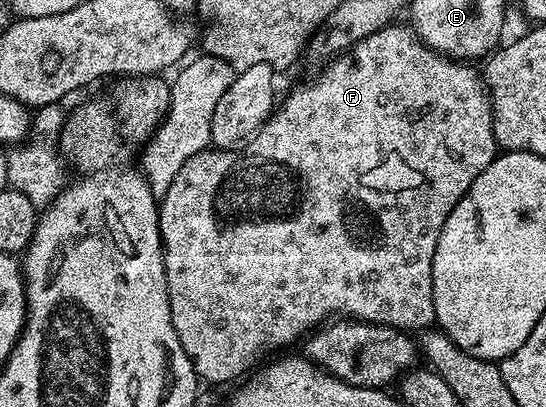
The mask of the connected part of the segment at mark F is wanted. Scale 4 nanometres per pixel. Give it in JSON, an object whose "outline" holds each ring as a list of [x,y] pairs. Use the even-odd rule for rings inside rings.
{"outline":[[[392,23],[381,31],[361,39],[352,49],[339,54],[330,65],[322,66],[318,70],[319,77],[313,78],[308,85],[297,86],[284,101],[282,98],[281,104],[267,118],[267,122],[259,128],[258,133],[238,151],[214,147],[205,148],[197,155],[193,155],[193,159],[189,159],[189,163],[185,163],[185,167],[181,167],[181,171],[177,171],[177,179],[173,179],[173,183],[169,183],[169,191],[165,191],[165,195],[159,201],[159,234],[163,240],[169,307],[173,315],[173,327],[177,331],[177,339],[181,339],[181,347],[185,347],[185,355],[189,355],[200,382],[212,381],[215,385],[223,385],[226,381],[236,380],[235,382],[238,382],[244,376],[242,373],[258,357],[263,357],[266,353],[273,352],[274,349],[283,349],[286,345],[293,344],[294,341],[300,340],[299,342],[302,342],[312,331],[340,315],[357,321],[371,321],[374,325],[392,325],[394,329],[404,331],[412,331],[411,329],[422,331],[430,329],[436,324],[435,308],[433,307],[433,271],[431,268],[433,267],[433,251],[437,251],[437,239],[441,239],[441,227],[445,227],[445,219],[449,219],[449,211],[453,211],[453,207],[457,207],[457,203],[461,203],[465,191],[469,191],[469,187],[473,187],[473,179],[477,179],[477,175],[481,175],[481,171],[485,171],[485,167],[489,167],[489,163],[495,161],[497,146],[493,135],[491,99],[487,96],[487,87],[480,70],[474,64],[452,61],[450,57],[445,57],[442,53],[435,53],[406,24],[403,24],[404,26],[399,24]]]}

